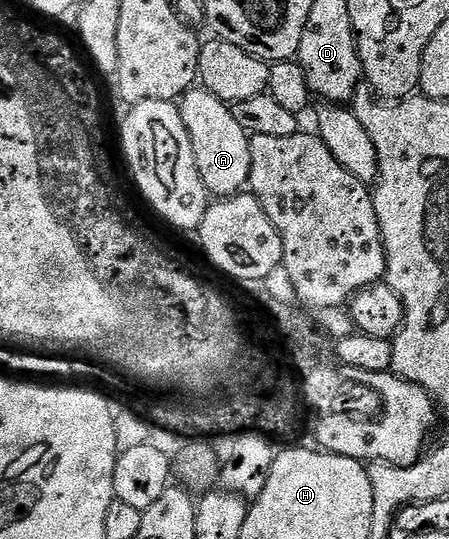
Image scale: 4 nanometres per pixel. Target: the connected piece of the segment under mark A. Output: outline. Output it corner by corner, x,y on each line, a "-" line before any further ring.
202,85
193,86
191,91
184,92
178,100
178,106
206,190
216,197
243,192
248,187
250,173
250,135
242,125
238,125
231,106
214,97
214,93

